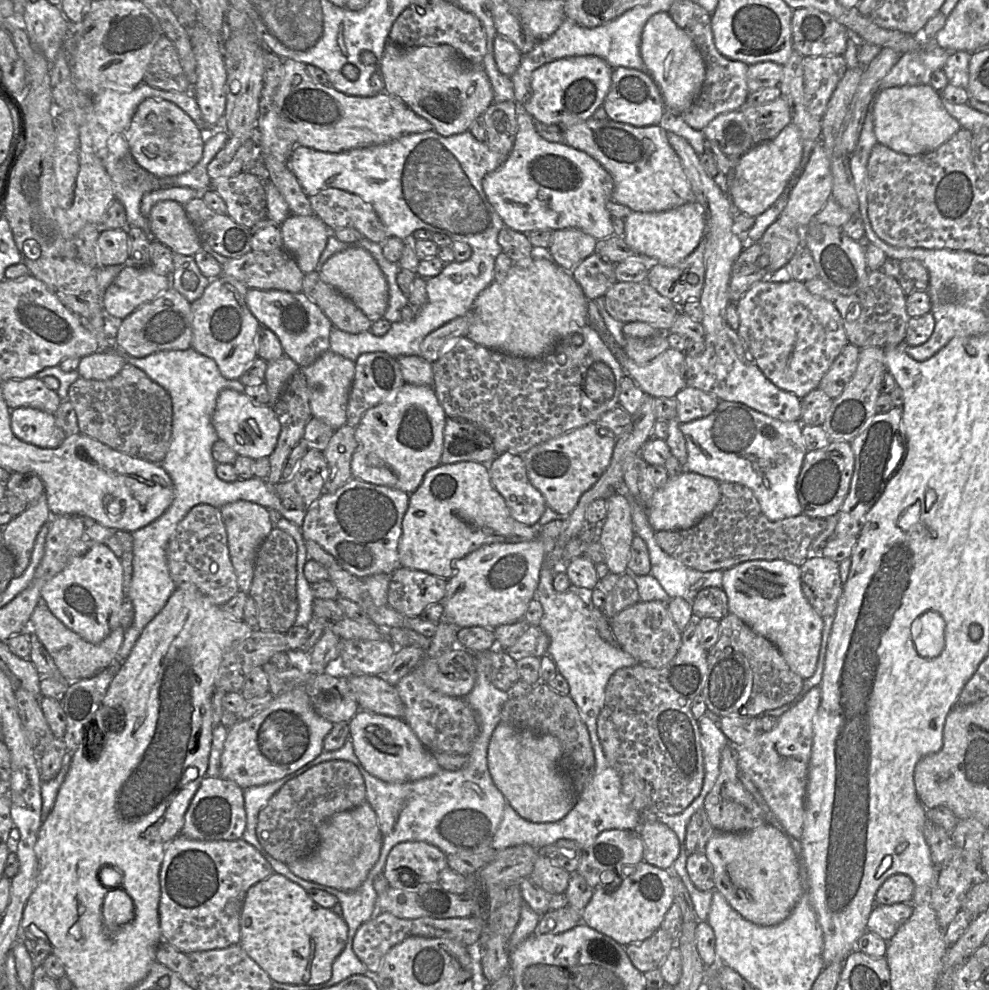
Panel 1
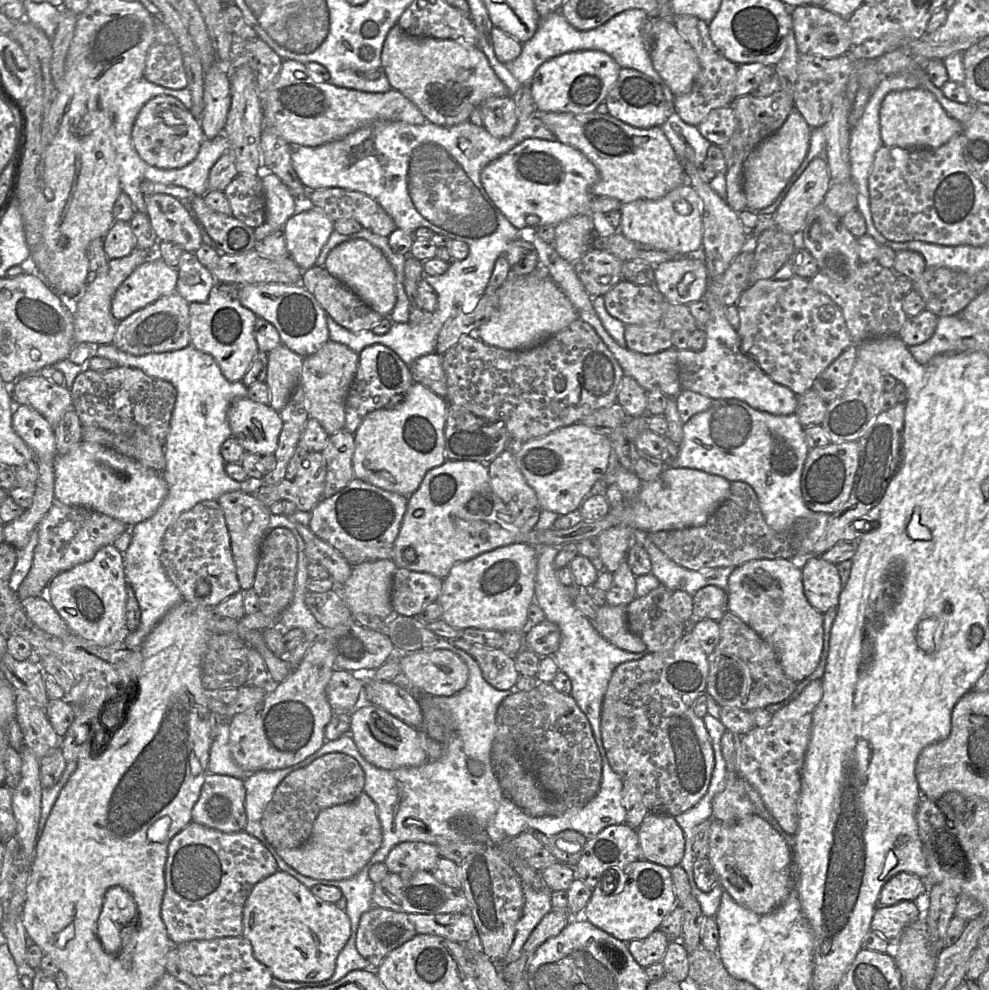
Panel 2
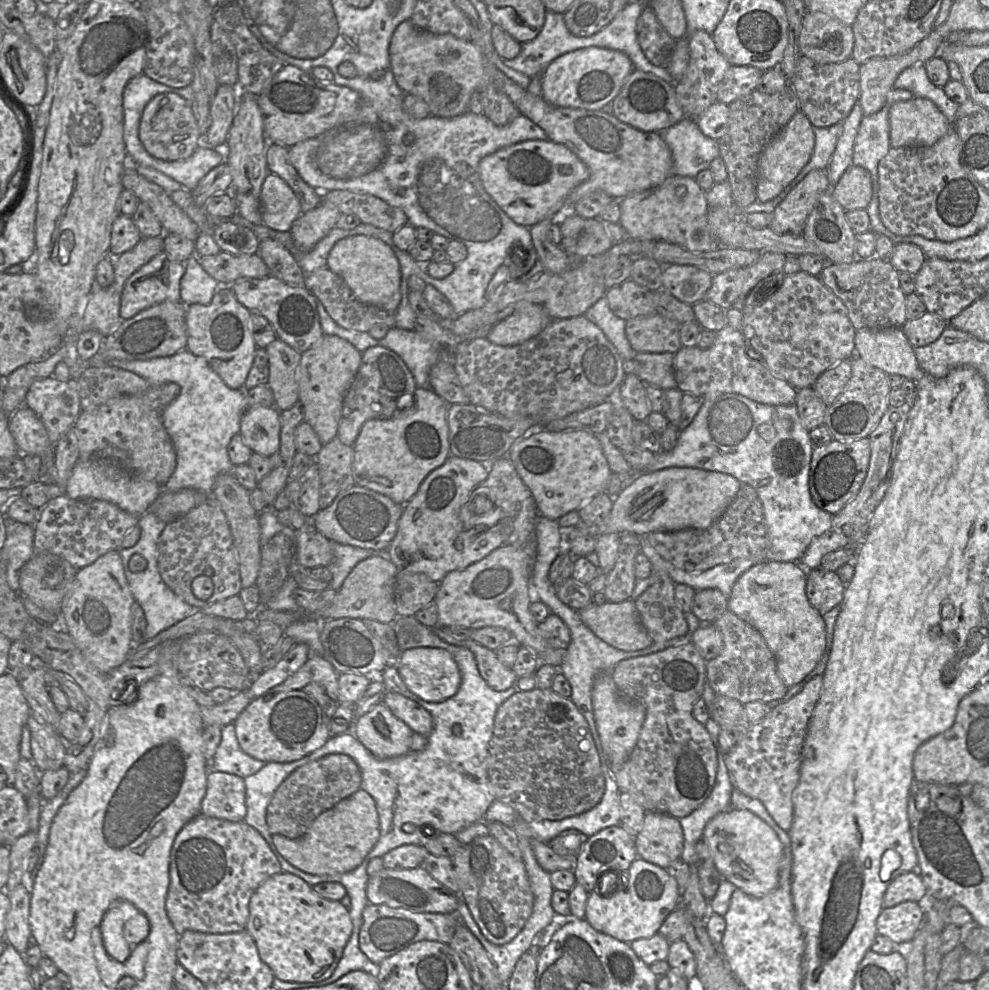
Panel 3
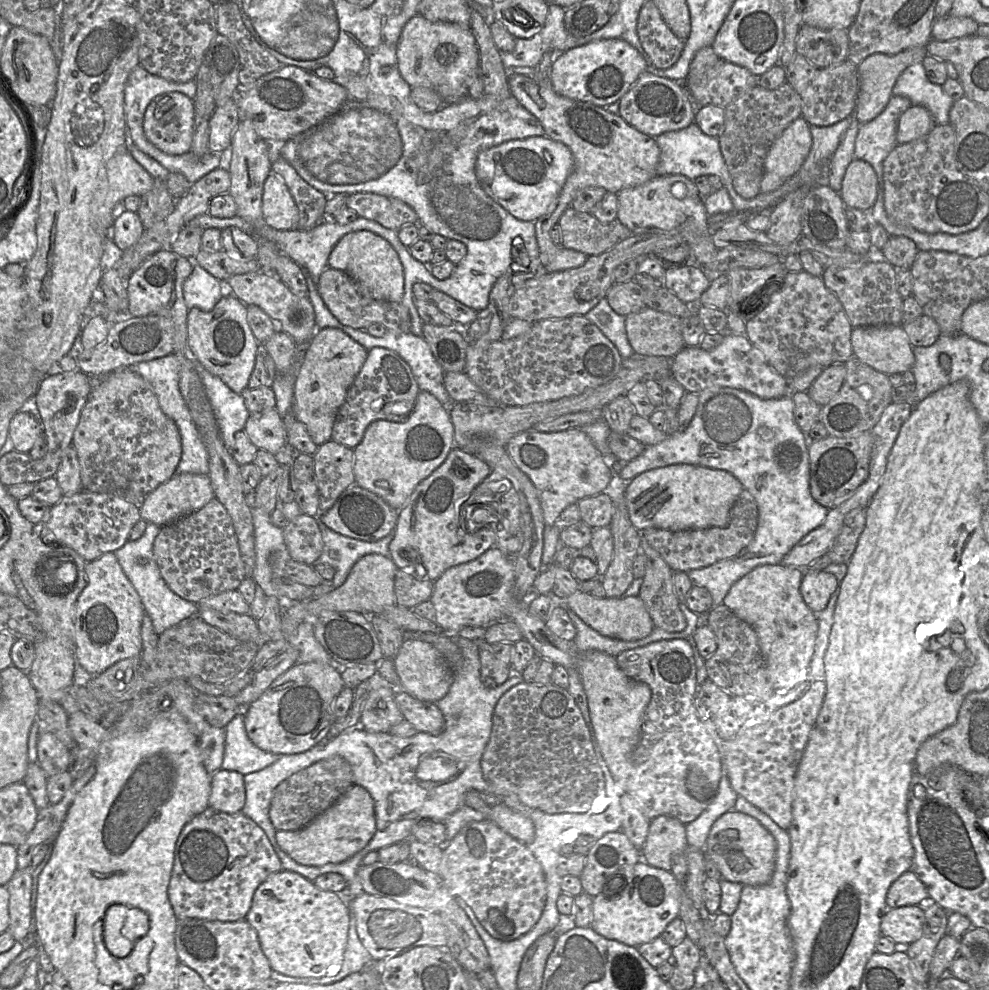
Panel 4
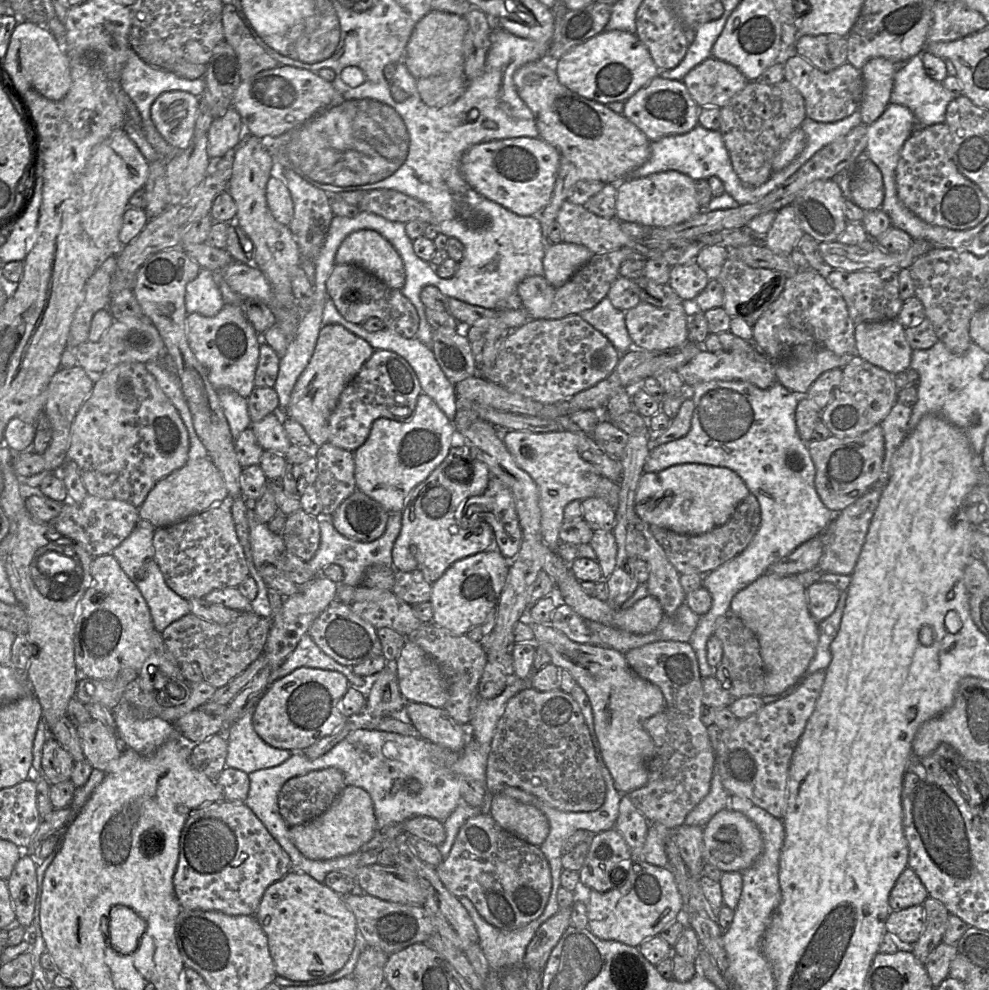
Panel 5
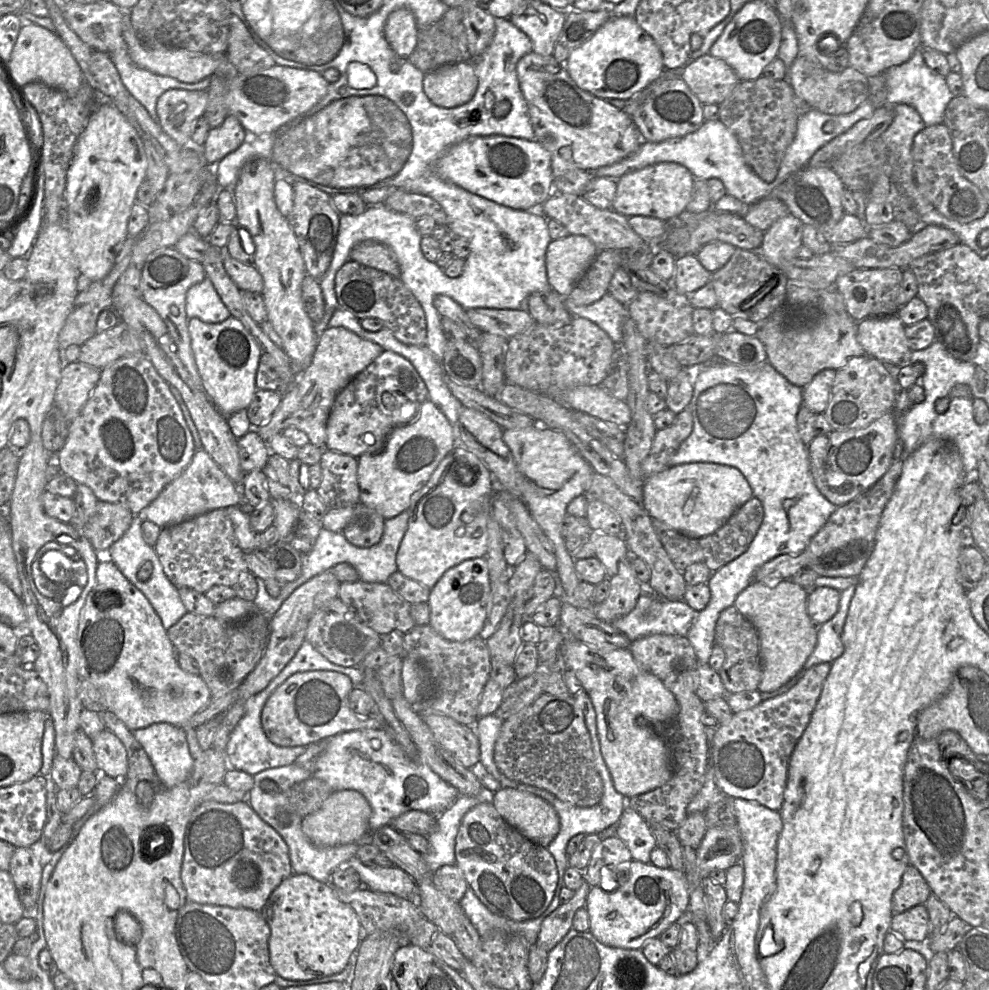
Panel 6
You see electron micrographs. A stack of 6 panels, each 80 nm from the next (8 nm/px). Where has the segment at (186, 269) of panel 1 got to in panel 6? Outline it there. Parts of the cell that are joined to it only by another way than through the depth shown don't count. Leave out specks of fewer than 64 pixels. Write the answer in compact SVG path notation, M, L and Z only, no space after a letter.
M208 277L188 289L186 313L189 319L196 317L207 323L219 323L231 316Z

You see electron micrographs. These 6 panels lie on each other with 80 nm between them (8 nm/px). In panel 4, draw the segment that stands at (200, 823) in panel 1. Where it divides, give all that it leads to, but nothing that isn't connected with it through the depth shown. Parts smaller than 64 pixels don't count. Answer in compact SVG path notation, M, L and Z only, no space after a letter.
M219 769L211 775L209 807L218 812L242 812L246 801L244 776L236 771Z

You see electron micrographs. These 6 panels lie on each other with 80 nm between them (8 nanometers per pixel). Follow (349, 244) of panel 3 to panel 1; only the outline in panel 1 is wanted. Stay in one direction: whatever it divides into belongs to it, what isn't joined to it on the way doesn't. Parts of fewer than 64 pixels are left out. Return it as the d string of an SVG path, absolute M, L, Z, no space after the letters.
M348 248L335 253L317 270L320 278L349 298L372 321L384 318L388 307L388 283L371 253L363 248Z

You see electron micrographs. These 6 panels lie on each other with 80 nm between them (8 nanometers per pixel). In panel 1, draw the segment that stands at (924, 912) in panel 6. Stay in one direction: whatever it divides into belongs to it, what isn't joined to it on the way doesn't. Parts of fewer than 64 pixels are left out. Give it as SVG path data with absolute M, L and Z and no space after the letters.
M911 903L875 905L867 921L867 931L889 941L912 913Z

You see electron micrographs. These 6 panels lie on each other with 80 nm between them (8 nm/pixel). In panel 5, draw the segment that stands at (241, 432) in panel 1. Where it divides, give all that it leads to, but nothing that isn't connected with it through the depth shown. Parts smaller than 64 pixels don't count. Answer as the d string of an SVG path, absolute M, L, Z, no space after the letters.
M271 413L258 422L252 422L250 428L263 450L284 455L290 448L292 444L283 427L283 421L284 416Z

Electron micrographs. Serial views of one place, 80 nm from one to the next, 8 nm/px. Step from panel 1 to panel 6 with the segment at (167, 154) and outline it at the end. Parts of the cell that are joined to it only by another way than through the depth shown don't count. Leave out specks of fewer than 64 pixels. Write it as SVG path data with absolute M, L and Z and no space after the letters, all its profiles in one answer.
M171 89L157 100L157 121L179 145L191 145L191 136L208 102L206 90Z

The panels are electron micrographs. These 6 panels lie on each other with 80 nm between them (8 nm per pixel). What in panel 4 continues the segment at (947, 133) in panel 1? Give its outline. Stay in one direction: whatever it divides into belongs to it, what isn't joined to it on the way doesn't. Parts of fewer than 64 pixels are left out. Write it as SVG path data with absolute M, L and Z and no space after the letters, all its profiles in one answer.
M911 105L898 119L896 140L904 144L928 134L936 125L930 112L921 105Z

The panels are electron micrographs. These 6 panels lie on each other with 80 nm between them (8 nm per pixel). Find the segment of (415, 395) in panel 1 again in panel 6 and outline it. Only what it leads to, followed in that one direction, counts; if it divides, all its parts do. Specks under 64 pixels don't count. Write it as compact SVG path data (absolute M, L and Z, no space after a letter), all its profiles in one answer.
M425 401L414 422L398 426L389 433L383 451L366 453L358 458L360 502L376 510L384 519L396 517L409 508L413 494L428 482L439 463L457 444L456 425L432 401Z

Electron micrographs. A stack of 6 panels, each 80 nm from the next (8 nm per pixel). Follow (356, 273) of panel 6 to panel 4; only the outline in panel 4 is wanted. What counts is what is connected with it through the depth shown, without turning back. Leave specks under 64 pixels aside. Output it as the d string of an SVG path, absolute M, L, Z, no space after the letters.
M328 266L319 277L316 285L325 305L341 324L365 330L372 323L381 323L388 331L410 332L409 310L401 302L389 302L362 296L358 292L355 282L346 272Z

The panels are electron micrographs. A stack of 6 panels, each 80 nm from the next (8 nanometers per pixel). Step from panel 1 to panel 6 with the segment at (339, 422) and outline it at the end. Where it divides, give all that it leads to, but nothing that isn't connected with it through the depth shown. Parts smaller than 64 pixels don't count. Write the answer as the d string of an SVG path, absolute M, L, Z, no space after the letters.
M328 327L320 335L310 365L302 371L296 382L283 393L278 409L257 432L264 441L288 427L305 432L309 442L325 447L327 420L337 394L344 389L359 373L369 366L384 349L365 340L344 327Z

